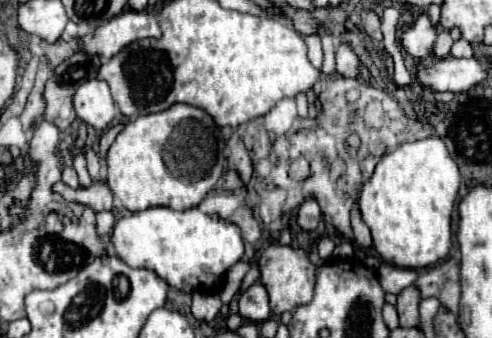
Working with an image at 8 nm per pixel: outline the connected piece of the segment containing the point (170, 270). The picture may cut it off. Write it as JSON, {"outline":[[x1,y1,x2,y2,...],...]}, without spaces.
{"outline":[[148,208,122,216,110,236,112,250,130,268,148,268,164,278,170,286,192,292,218,292,224,274,244,254,240,228,222,218,206,216,198,208,176,212,172,208]]}

